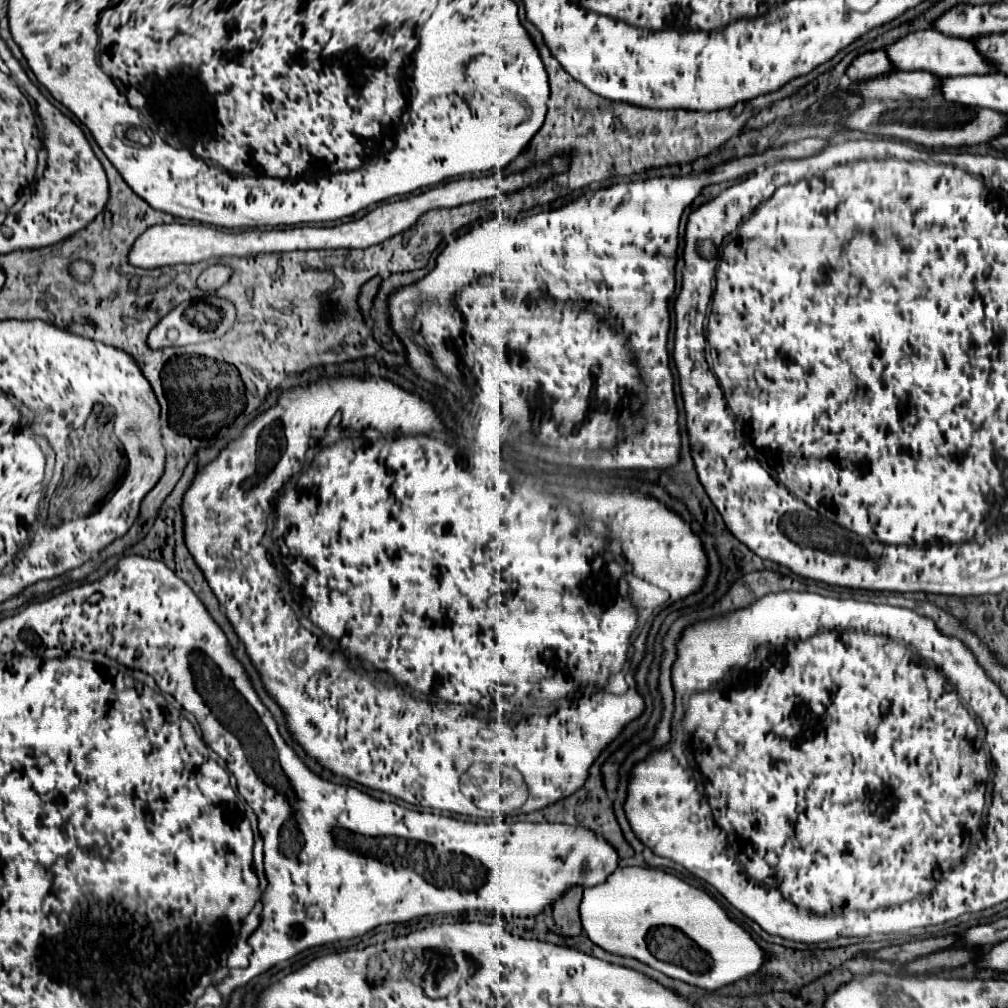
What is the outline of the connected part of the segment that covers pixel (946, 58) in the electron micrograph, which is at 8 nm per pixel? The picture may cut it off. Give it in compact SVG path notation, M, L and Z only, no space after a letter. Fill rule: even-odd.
M935 28L909 32L901 40L885 46L885 52L895 70L925 70L937 78L939 76L967 76L967 74L975 74L975 72L979 72L979 74L995 72L995 68L991 68L991 64L987 64L979 56L979 52L971 44L971 40L955 40L955 36L943 36L943 32L939 32Z

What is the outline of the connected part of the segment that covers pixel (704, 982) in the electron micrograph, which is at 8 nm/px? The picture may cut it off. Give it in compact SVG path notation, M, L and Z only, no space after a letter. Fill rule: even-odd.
M617 868L607 882L585 888L579 910L585 934L603 950L637 958L669 978L705 990L719 990L739 978L747 978L767 960L765 950L751 934L731 920L705 890L661 868ZM653 928L667 928L669 934L651 944L647 934Z

